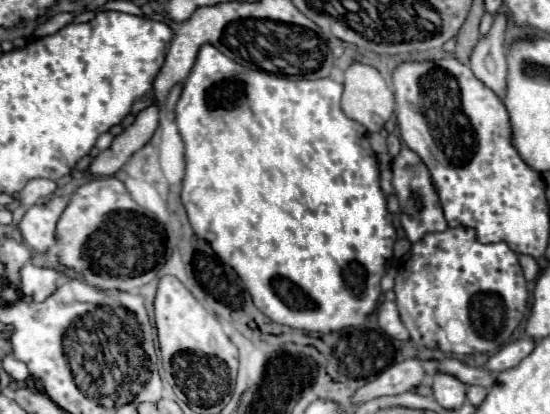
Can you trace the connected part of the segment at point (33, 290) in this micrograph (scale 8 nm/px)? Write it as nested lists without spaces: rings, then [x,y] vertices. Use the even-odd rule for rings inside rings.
[[[25,265],[21,269],[21,299],[43,301],[49,295],[53,295],[53,291],[57,291],[57,287],[63,279],[65,279],[65,275],[55,269]]]

